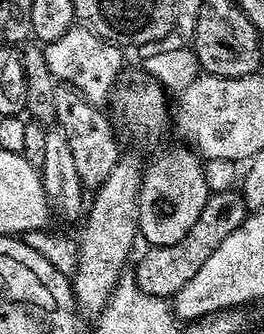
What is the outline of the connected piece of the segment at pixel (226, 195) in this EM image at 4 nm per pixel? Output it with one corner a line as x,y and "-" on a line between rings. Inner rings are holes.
236,190
218,191
210,194
207,205
203,205
203,213
199,213
199,221
187,229
187,237
183,241
175,241
175,245
163,245
162,247
149,247
146,255
137,263
135,278
139,289
143,293
151,293
151,297
169,299
177,295
195,273
199,273
199,268
219,249
219,244
226,239
239,225
243,225
247,214
244,195

